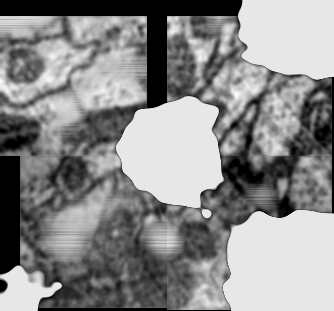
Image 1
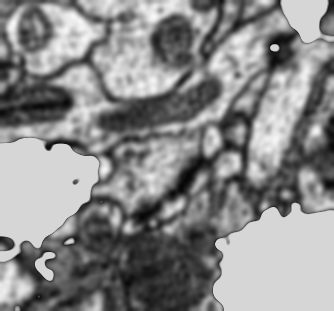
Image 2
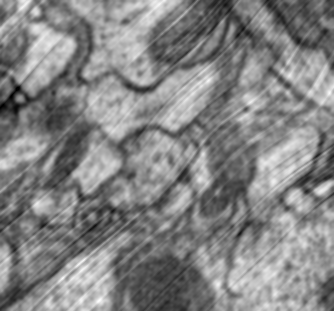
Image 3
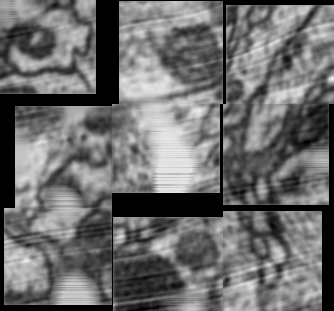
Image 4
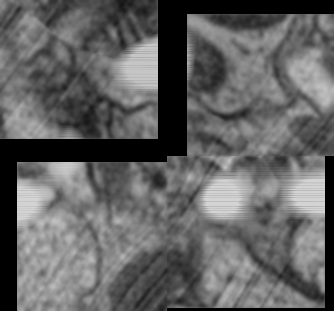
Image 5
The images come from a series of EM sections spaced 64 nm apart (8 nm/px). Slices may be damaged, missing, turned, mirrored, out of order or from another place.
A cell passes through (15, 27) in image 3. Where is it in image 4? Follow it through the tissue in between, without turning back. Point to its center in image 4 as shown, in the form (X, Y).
(48, 45)

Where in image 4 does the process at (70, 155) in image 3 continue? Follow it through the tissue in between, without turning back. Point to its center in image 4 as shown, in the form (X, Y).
(81, 185)

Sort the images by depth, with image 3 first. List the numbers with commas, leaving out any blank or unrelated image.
3, 5, 2, 1, 4

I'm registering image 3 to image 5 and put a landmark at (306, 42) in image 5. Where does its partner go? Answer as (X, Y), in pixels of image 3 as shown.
(49, 15)

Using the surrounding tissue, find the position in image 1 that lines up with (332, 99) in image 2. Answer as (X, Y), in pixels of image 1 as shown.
(327, 127)

